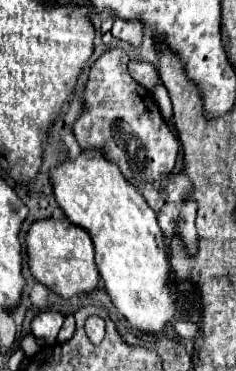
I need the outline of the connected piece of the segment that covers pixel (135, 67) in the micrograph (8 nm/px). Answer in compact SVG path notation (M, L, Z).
M129 60L129 74L133 76L135 82L139 82L145 88L153 88L155 84L159 84L159 76L153 64L145 62L145 60Z

